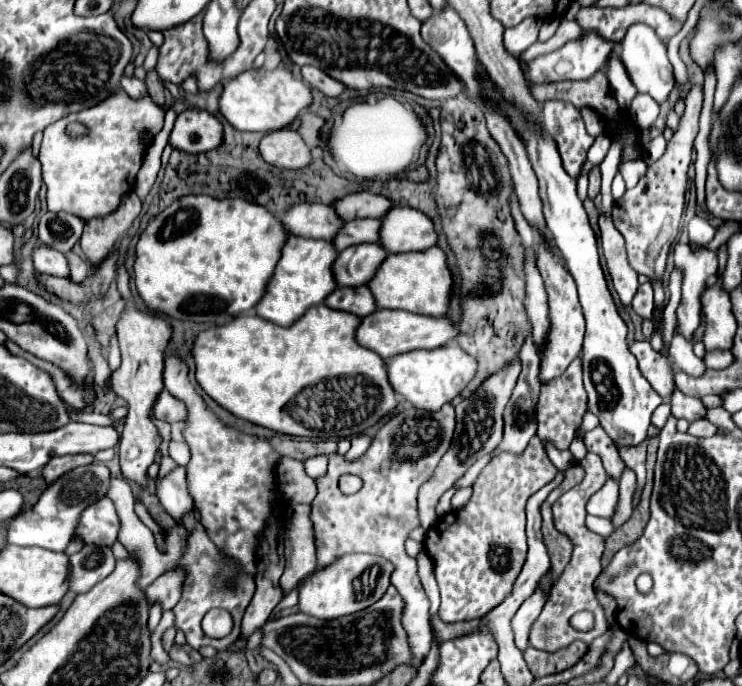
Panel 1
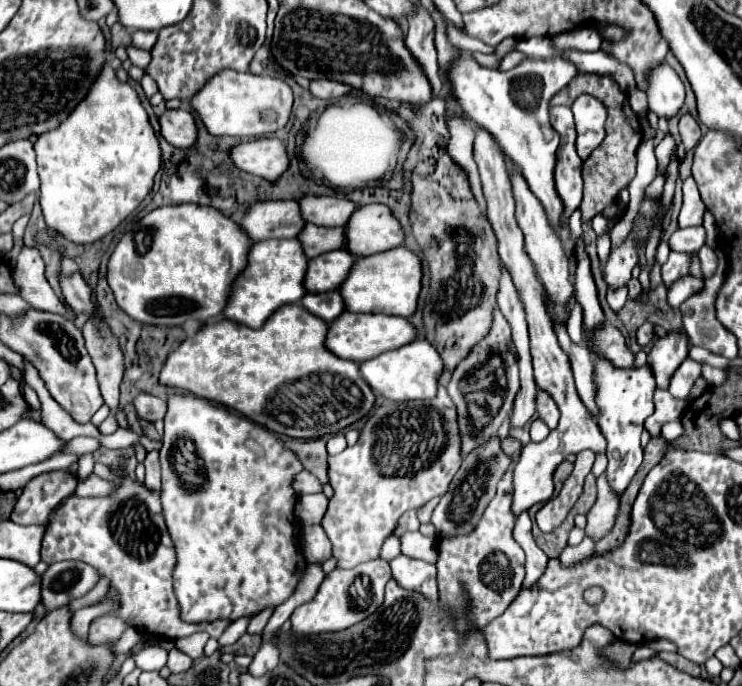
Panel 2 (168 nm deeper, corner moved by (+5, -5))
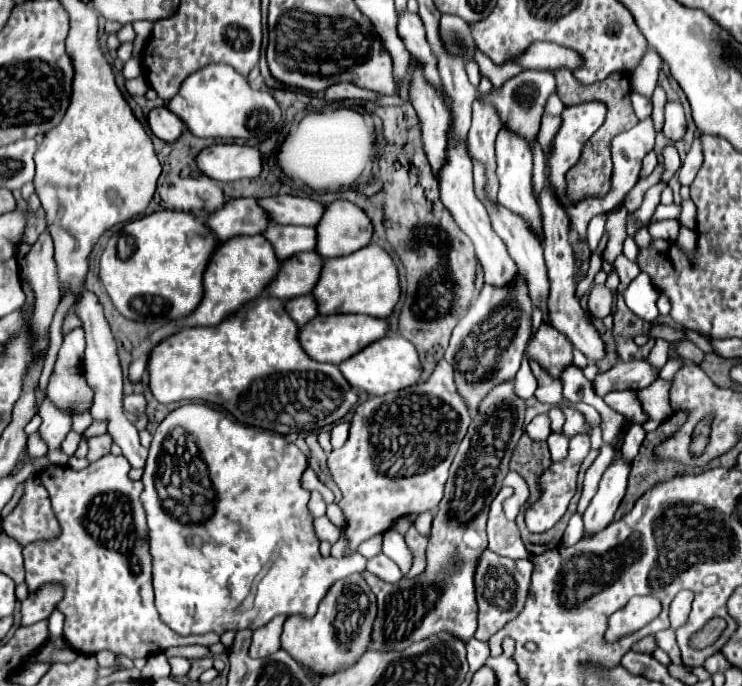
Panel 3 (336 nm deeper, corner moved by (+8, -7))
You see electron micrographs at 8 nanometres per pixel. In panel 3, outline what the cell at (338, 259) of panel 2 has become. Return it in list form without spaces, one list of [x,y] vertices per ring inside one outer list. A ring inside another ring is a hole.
[[[312,251],[312,253],[298,253],[296,257],[290,257],[288,261],[282,261],[282,269],[268,285],[268,295],[278,297],[282,301],[308,295],[310,289],[316,285],[322,273],[322,257]]]

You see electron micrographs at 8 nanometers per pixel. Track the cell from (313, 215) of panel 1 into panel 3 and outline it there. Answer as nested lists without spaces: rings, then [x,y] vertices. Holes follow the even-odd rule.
[[[230,199],[208,219],[208,227],[220,241],[228,241],[234,235],[262,235],[270,223],[258,199]]]

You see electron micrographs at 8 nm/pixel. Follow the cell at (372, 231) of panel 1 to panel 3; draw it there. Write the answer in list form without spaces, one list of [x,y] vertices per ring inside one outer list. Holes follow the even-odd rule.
[[[272,225],[266,229],[264,237],[272,243],[278,259],[286,261],[288,257],[304,251],[316,251],[316,229],[314,227],[292,227],[292,225]]]

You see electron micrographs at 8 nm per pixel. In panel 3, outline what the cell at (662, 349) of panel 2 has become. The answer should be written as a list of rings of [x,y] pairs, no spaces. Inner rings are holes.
[[[646,359],[628,361],[628,363],[620,361],[610,371],[604,371],[594,379],[594,389],[600,397],[604,397],[610,391],[644,389],[658,377],[660,377],[660,369],[650,365]]]

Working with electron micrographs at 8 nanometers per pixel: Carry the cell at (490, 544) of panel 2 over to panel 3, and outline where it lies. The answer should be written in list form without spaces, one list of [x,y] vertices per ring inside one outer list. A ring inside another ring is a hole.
[[[486,549],[484,555],[480,555],[480,561],[476,565],[474,573],[474,583],[476,583],[476,599],[478,599],[478,629],[476,629],[476,639],[488,641],[498,629],[502,629],[510,619],[514,619],[528,597],[528,585],[530,585],[530,575],[532,575],[532,561],[530,559],[520,559],[512,561],[510,557],[500,557],[492,553],[492,549]]]

